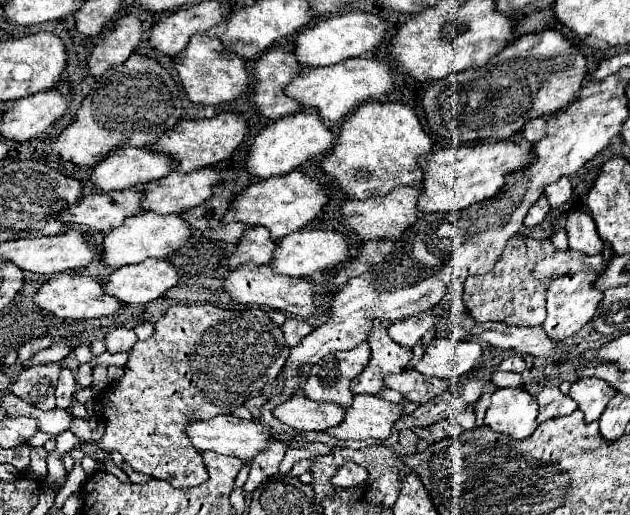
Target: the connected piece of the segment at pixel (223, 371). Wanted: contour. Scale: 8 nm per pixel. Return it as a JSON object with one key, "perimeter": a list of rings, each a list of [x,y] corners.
{"perimeter":[[[205,303],[205,305],[171,305],[171,307],[167,309],[167,313],[155,323],[153,335],[151,335],[149,339],[145,339],[145,341],[137,341],[135,347],[131,349],[131,357],[129,357],[129,361],[127,361],[127,365],[125,365],[125,375],[123,375],[119,381],[113,381],[105,391],[99,393],[97,405],[99,405],[101,409],[99,409],[99,413],[97,413],[97,415],[99,415],[97,419],[105,425],[103,437],[101,437],[99,441],[81,441],[73,431],[63,431],[63,433],[59,433],[59,437],[55,437],[57,447],[55,447],[53,453],[49,453],[47,456],[48,473],[45,478],[47,486],[53,489],[53,491],[56,491],[60,481],[67,478],[66,469],[59,457],[61,457],[63,453],[73,451],[73,449],[81,449],[85,455],[93,457],[93,459],[99,461],[99,463],[109,461],[109,459],[111,459],[111,453],[117,451],[117,453],[123,455],[125,463],[127,463],[133,471],[147,473],[147,475],[151,475],[151,477],[155,477],[155,479],[165,479],[165,481],[169,481],[173,487],[193,487],[193,485],[205,483],[205,481],[209,479],[209,473],[207,473],[207,467],[205,467],[205,463],[203,463],[203,455],[191,445],[191,439],[189,439],[187,433],[185,433],[187,425],[193,423],[193,421],[213,419],[213,417],[223,415],[223,413],[233,413],[239,405],[243,405],[243,403],[247,401],[247,397],[249,397],[253,391],[259,391],[259,389],[263,389],[265,385],[269,385],[269,383],[275,381],[275,377],[279,375],[279,371],[285,367],[287,357],[289,357],[289,349],[287,349],[287,343],[285,343],[285,339],[283,339],[283,333],[281,333],[279,327],[269,319],[267,311],[261,309],[261,307],[245,307],[245,305],[241,305],[239,309],[221,309],[221,307],[207,305],[207,303]]]}

